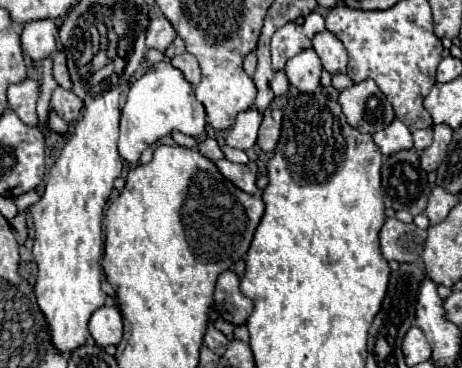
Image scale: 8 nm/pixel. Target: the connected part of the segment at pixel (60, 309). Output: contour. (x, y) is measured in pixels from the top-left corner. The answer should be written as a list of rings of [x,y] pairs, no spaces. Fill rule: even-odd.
[[[144,26],[136,30],[136,46],[128,46],[128,66],[120,74],[120,86],[104,90],[104,94],[88,94],[82,86],[74,86],[74,92],[84,100],[84,116],[76,124],[74,134],[68,138],[58,160],[50,168],[42,198],[30,206],[34,218],[34,260],[38,264],[38,278],[34,294],[38,308],[42,310],[56,350],[72,352],[80,348],[88,338],[88,320],[94,310],[104,306],[106,294],[100,288],[102,280],[102,214],[112,192],[112,182],[122,172],[122,158],[118,154],[118,120],[120,98],[124,82],[140,72],[144,60]]]

